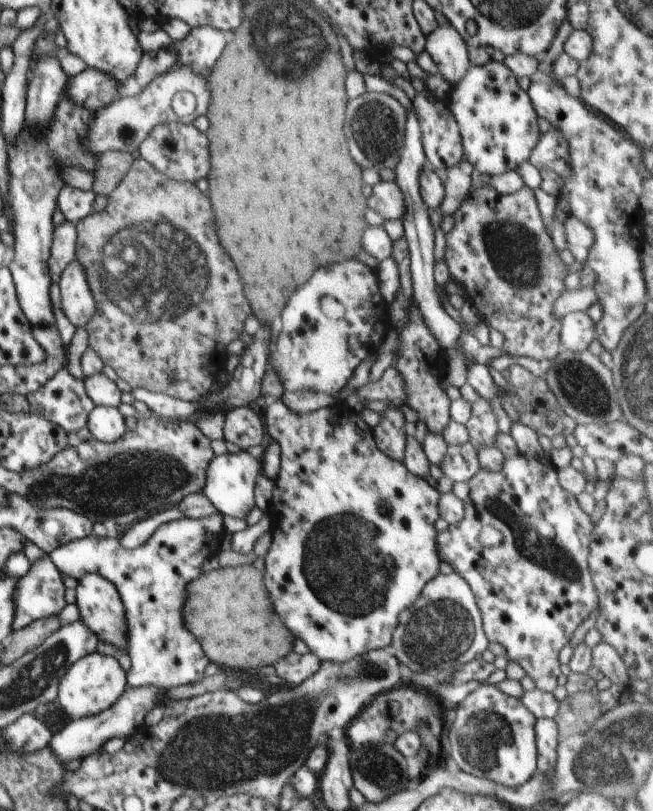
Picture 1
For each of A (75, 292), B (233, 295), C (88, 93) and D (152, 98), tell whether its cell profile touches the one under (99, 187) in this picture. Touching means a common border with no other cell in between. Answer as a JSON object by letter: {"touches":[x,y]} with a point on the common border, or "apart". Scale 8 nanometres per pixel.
{"A":"apart","B":{"touches":[122,178]},"C":"apart","D":{"touches":[117,150]}}

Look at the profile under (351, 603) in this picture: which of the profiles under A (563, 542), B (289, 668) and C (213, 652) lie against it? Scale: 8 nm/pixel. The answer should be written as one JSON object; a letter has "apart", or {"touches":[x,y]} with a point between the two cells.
{"A":{"touches":[437,548]},"B":{"touches":[316,656]},"C":{"touches":[274,609]}}

